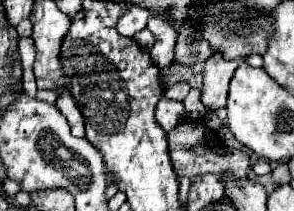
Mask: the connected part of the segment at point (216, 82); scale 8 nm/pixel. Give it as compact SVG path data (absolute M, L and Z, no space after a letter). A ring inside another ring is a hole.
M210 57L204 67L204 81L200 91L200 101L208 109L220 109L226 107L226 95L228 95L228 83L236 71L236 67L242 61L226 61L216 57Z

